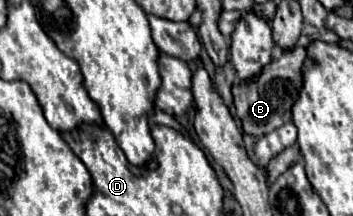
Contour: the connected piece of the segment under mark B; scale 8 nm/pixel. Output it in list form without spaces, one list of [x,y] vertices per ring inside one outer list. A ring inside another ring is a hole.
[[[296,47],[286,53],[274,53],[272,61],[268,65],[264,65],[264,69],[254,79],[240,81],[240,83],[232,85],[236,117],[240,119],[240,127],[242,127],[244,135],[260,137],[260,135],[266,135],[290,121],[292,103],[298,95],[298,89],[302,87],[300,69],[302,69],[304,57],[306,57],[304,47]],[[260,77],[262,77],[262,81],[260,81]],[[260,83],[262,83],[262,89],[260,89]]]

